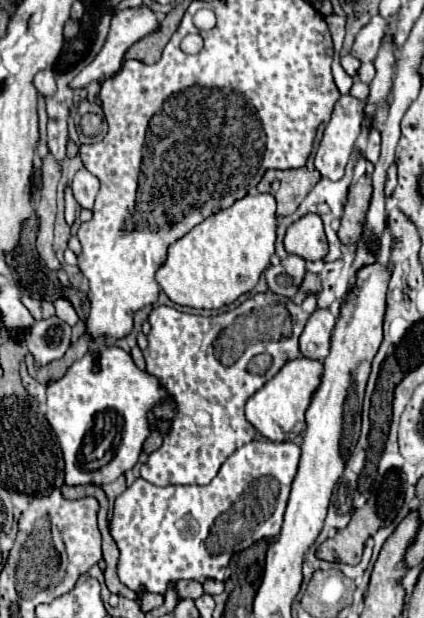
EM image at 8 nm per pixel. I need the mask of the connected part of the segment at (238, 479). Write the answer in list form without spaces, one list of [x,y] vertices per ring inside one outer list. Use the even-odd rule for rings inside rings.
[[[253,440],[249,442],[247,446],[239,448],[237,452],[233,452],[227,462],[221,466],[219,474],[215,476],[215,480],[207,486],[155,486],[143,478],[137,478],[117,500],[115,500],[115,508],[113,508],[113,518],[111,518],[111,526],[109,526],[109,532],[121,552],[119,556],[119,564],[117,564],[117,574],[119,574],[119,580],[121,584],[125,584],[127,588],[131,590],[137,590],[141,584],[147,586],[147,592],[155,592],[155,594],[165,594],[167,590],[167,584],[171,580],[177,580],[177,578],[195,578],[199,582],[203,582],[205,578],[215,578],[215,580],[227,580],[229,578],[229,562],[233,554],[249,548],[253,542],[261,540],[261,538],[275,538],[279,532],[281,532],[281,524],[283,524],[283,512],[285,512],[285,506],[287,506],[287,498],[289,498],[289,488],[291,488],[291,482],[295,478],[295,472],[297,472],[297,464],[299,464],[299,456],[301,456],[301,450],[295,442],[261,442],[261,440]]]

